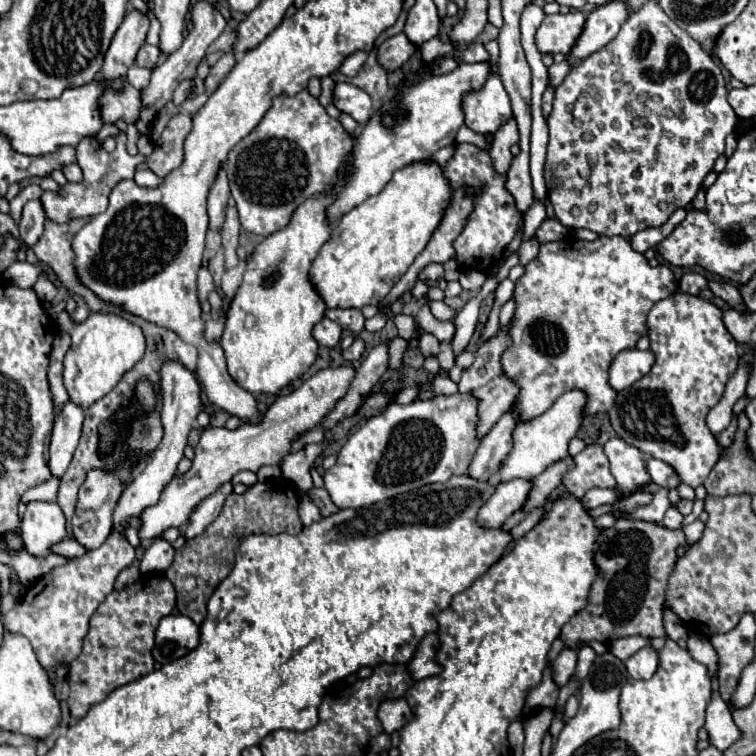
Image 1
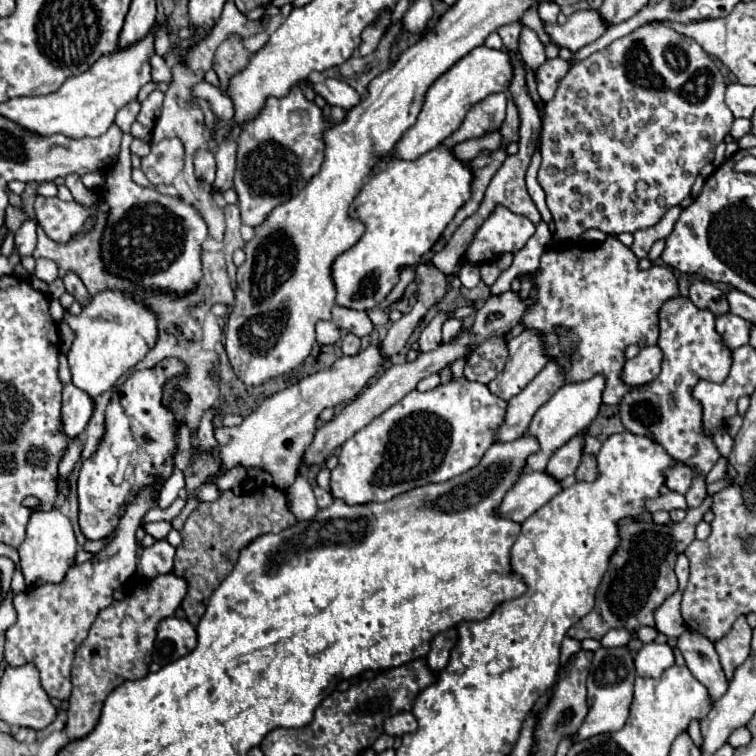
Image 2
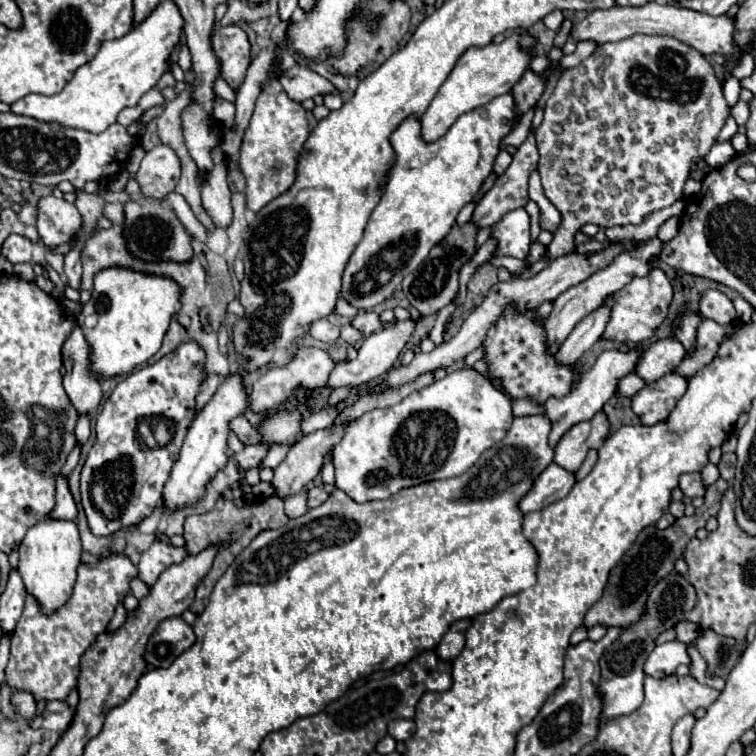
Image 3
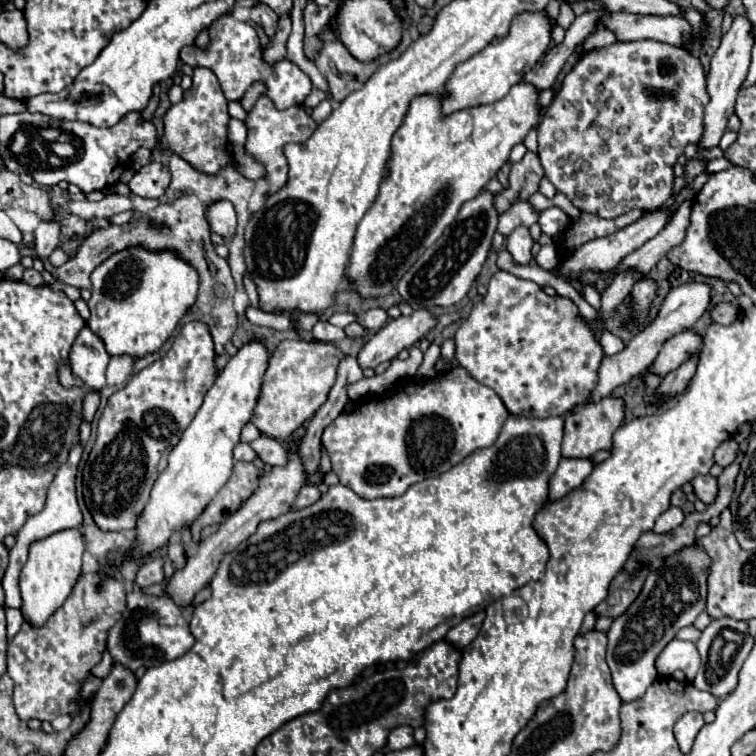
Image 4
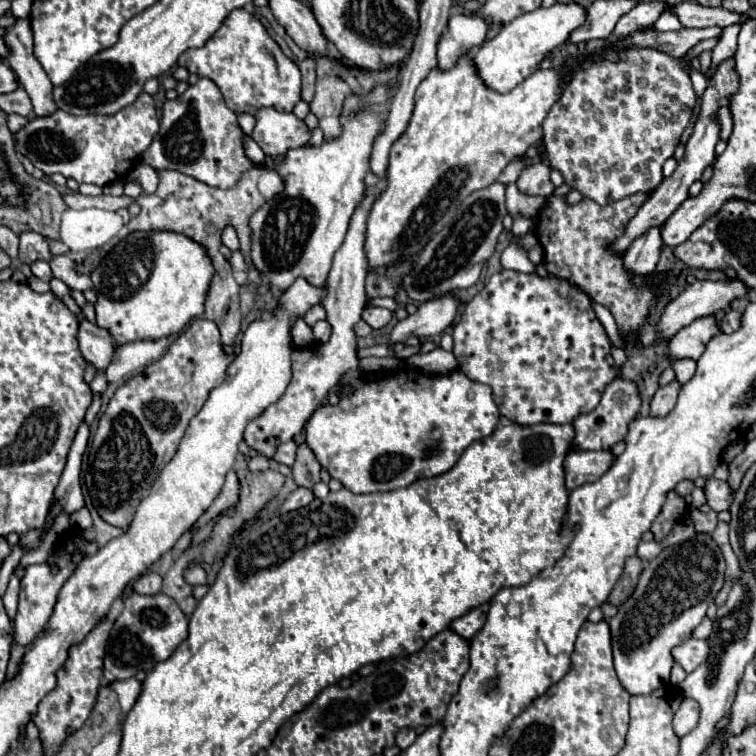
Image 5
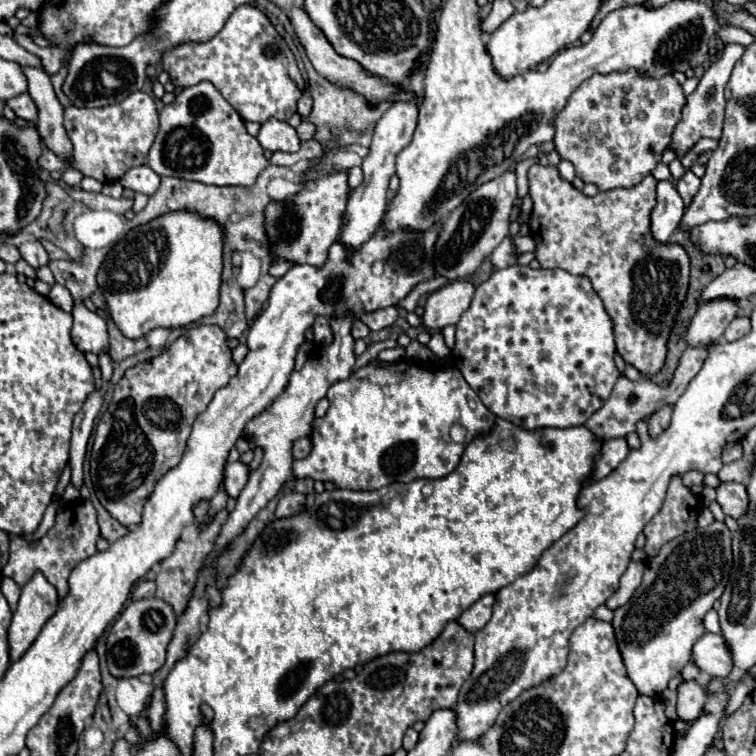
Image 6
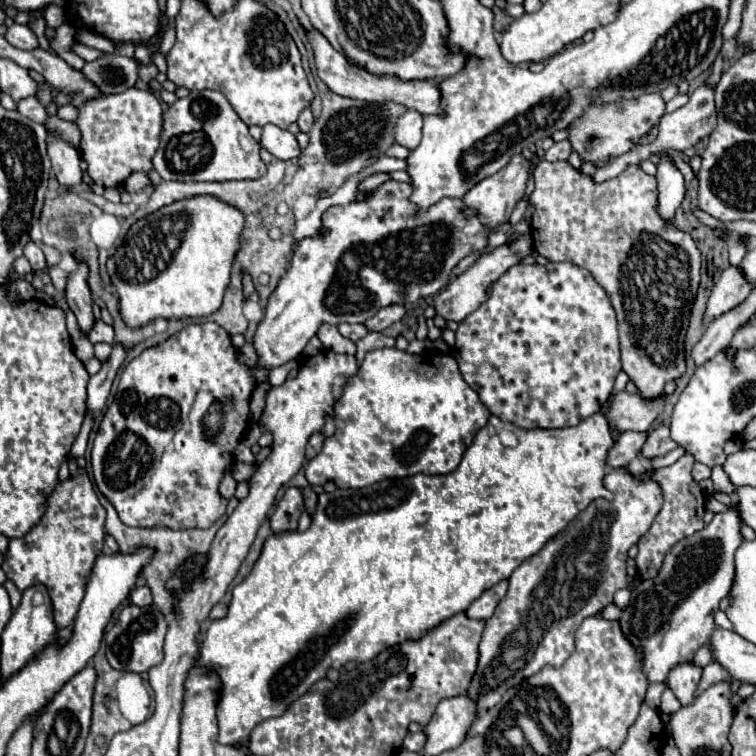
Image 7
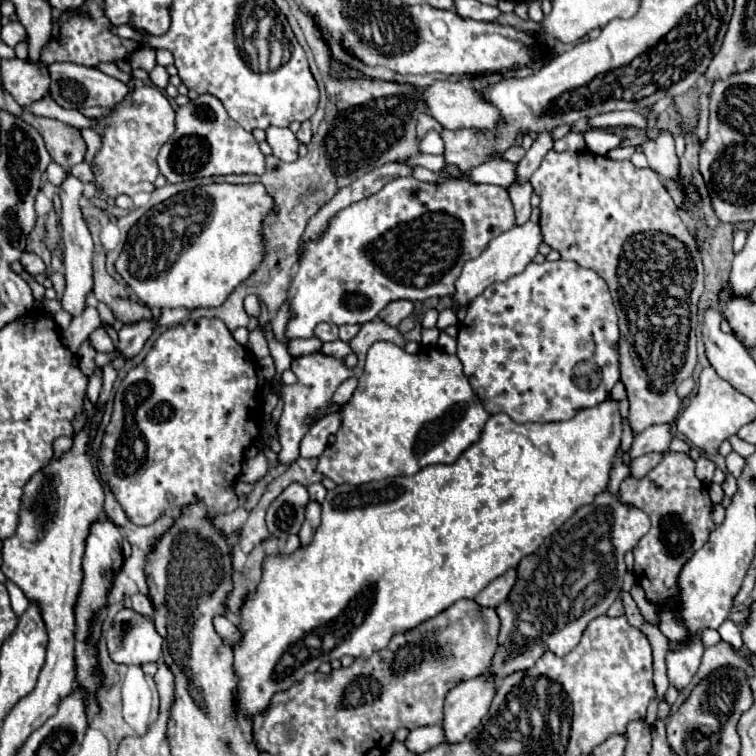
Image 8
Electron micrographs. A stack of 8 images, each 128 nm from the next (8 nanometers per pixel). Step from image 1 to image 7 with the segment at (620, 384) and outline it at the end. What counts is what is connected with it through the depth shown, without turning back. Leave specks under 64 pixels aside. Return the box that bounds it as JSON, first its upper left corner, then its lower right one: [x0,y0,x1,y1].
[704,266,754,324]

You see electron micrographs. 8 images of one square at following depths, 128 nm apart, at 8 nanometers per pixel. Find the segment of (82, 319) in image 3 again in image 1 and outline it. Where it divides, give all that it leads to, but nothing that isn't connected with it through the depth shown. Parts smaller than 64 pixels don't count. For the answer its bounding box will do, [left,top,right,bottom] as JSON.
[56,310,146,408]

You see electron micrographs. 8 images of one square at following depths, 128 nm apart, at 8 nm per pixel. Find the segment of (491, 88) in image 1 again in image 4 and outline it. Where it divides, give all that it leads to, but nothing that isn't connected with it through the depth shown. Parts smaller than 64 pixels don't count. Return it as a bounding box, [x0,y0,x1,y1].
[346,82,538,298]

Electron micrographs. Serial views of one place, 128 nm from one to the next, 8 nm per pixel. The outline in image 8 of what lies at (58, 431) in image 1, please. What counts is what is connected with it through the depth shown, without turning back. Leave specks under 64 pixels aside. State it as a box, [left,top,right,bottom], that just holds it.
[58,172,92,316]

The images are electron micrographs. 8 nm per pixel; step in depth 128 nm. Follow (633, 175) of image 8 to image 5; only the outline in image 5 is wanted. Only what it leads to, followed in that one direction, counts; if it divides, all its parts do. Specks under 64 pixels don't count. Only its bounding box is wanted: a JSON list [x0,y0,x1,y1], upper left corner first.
[516,162,660,334]

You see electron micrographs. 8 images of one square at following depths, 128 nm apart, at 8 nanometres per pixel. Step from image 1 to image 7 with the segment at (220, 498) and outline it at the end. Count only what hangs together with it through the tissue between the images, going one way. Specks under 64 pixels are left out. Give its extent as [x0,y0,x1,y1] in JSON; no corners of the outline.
[306,432,324,460]

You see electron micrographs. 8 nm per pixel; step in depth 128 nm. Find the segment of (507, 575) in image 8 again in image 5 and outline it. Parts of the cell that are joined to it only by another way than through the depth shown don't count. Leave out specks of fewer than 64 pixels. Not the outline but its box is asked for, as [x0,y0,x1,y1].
[452,604,488,640]

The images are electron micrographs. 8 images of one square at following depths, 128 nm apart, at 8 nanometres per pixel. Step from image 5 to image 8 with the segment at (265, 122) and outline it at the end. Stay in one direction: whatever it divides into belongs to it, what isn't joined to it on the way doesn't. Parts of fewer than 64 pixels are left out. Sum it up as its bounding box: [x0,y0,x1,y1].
[266,128,298,162]

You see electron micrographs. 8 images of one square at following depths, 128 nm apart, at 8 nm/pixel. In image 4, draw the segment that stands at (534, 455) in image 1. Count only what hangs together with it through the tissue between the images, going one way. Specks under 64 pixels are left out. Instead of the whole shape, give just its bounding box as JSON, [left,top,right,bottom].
[588,282,710,402]

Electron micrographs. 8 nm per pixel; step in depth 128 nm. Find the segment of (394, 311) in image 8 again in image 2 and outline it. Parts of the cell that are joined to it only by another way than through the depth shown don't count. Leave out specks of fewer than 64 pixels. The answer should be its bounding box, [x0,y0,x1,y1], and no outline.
[332,306,374,336]

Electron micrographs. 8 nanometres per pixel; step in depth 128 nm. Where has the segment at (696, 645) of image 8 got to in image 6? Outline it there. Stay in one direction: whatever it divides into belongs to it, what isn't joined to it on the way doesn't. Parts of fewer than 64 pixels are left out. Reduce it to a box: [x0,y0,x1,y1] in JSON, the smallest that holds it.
[678,680,706,722]

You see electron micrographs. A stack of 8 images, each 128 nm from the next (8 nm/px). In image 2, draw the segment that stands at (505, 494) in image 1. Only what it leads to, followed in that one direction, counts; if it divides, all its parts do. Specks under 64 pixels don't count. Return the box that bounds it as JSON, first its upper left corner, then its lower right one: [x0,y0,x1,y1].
[496,472,562,524]

